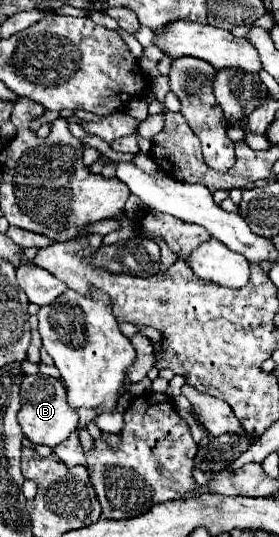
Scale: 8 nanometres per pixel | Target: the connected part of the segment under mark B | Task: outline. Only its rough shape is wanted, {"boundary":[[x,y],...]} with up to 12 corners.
{"boundary":[[57,378],[21,382],[17,420],[33,444],[57,446],[77,430]]}

